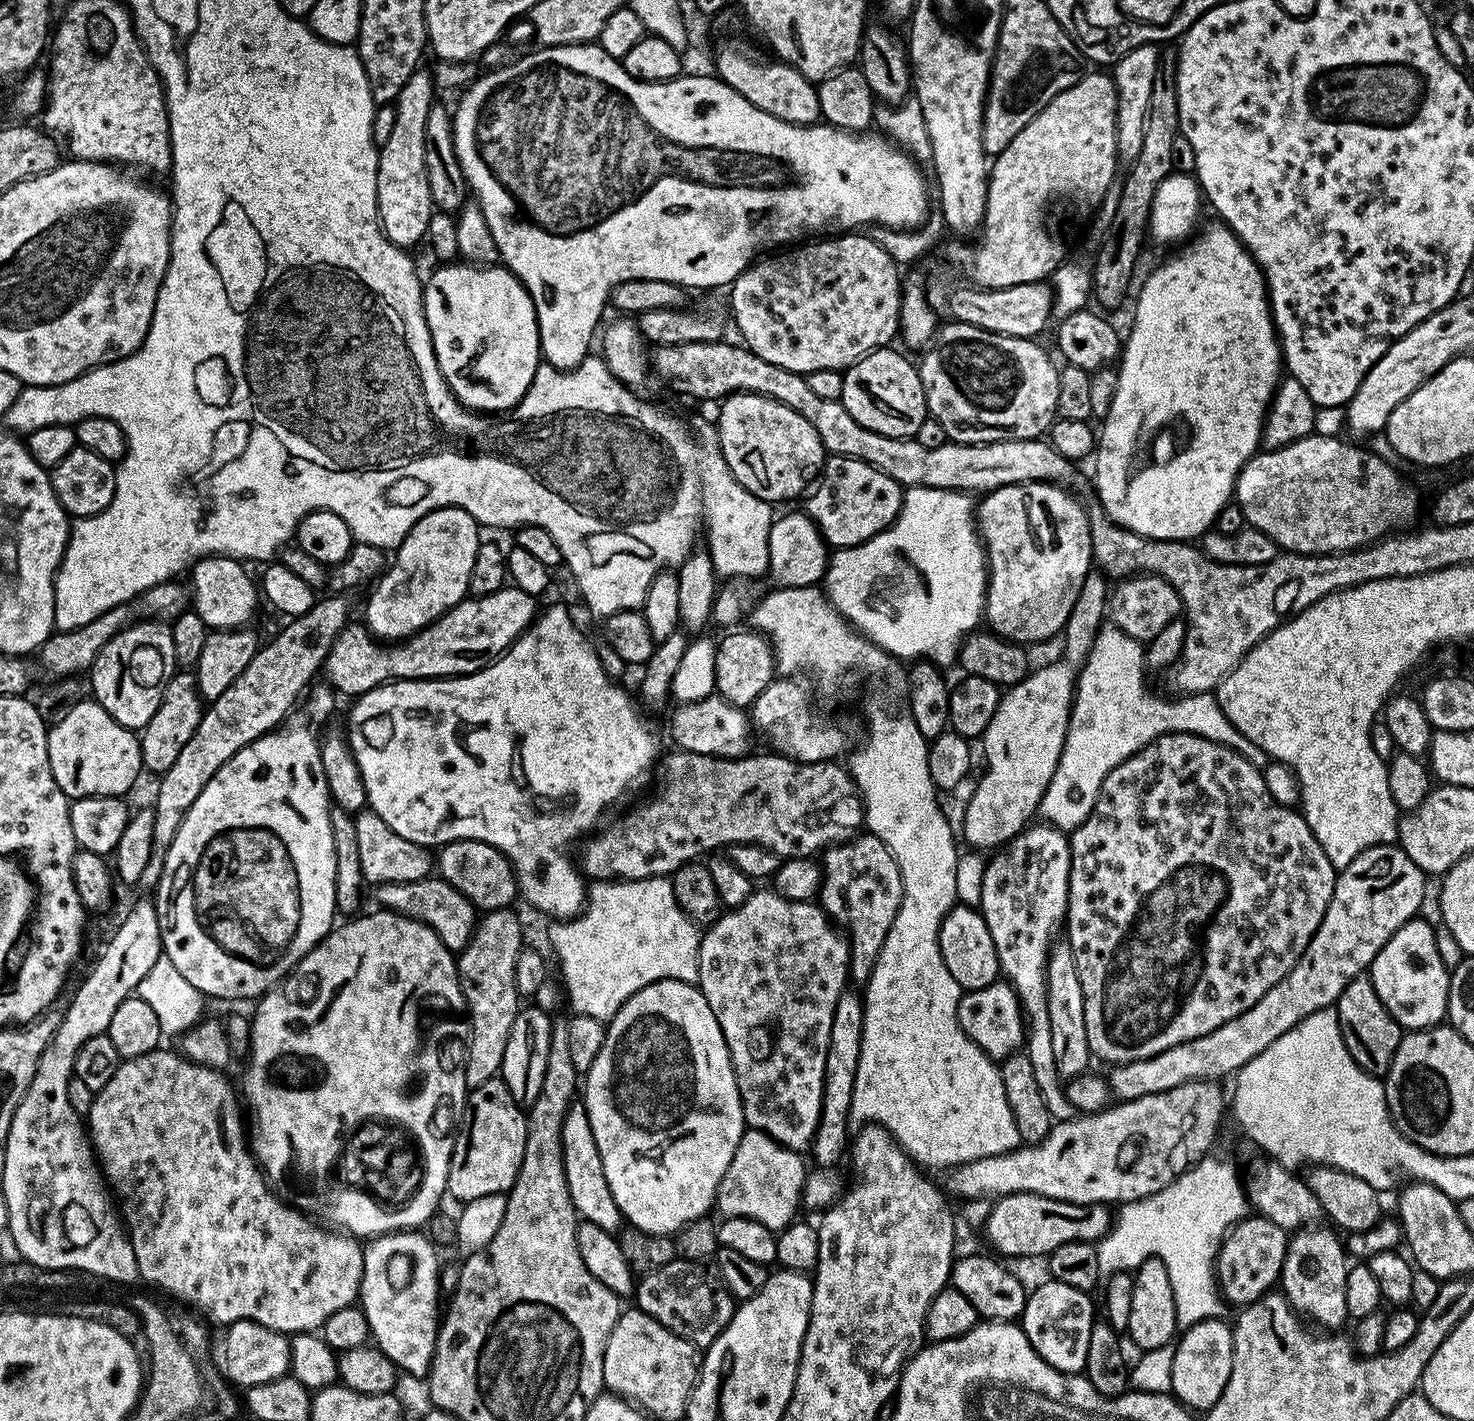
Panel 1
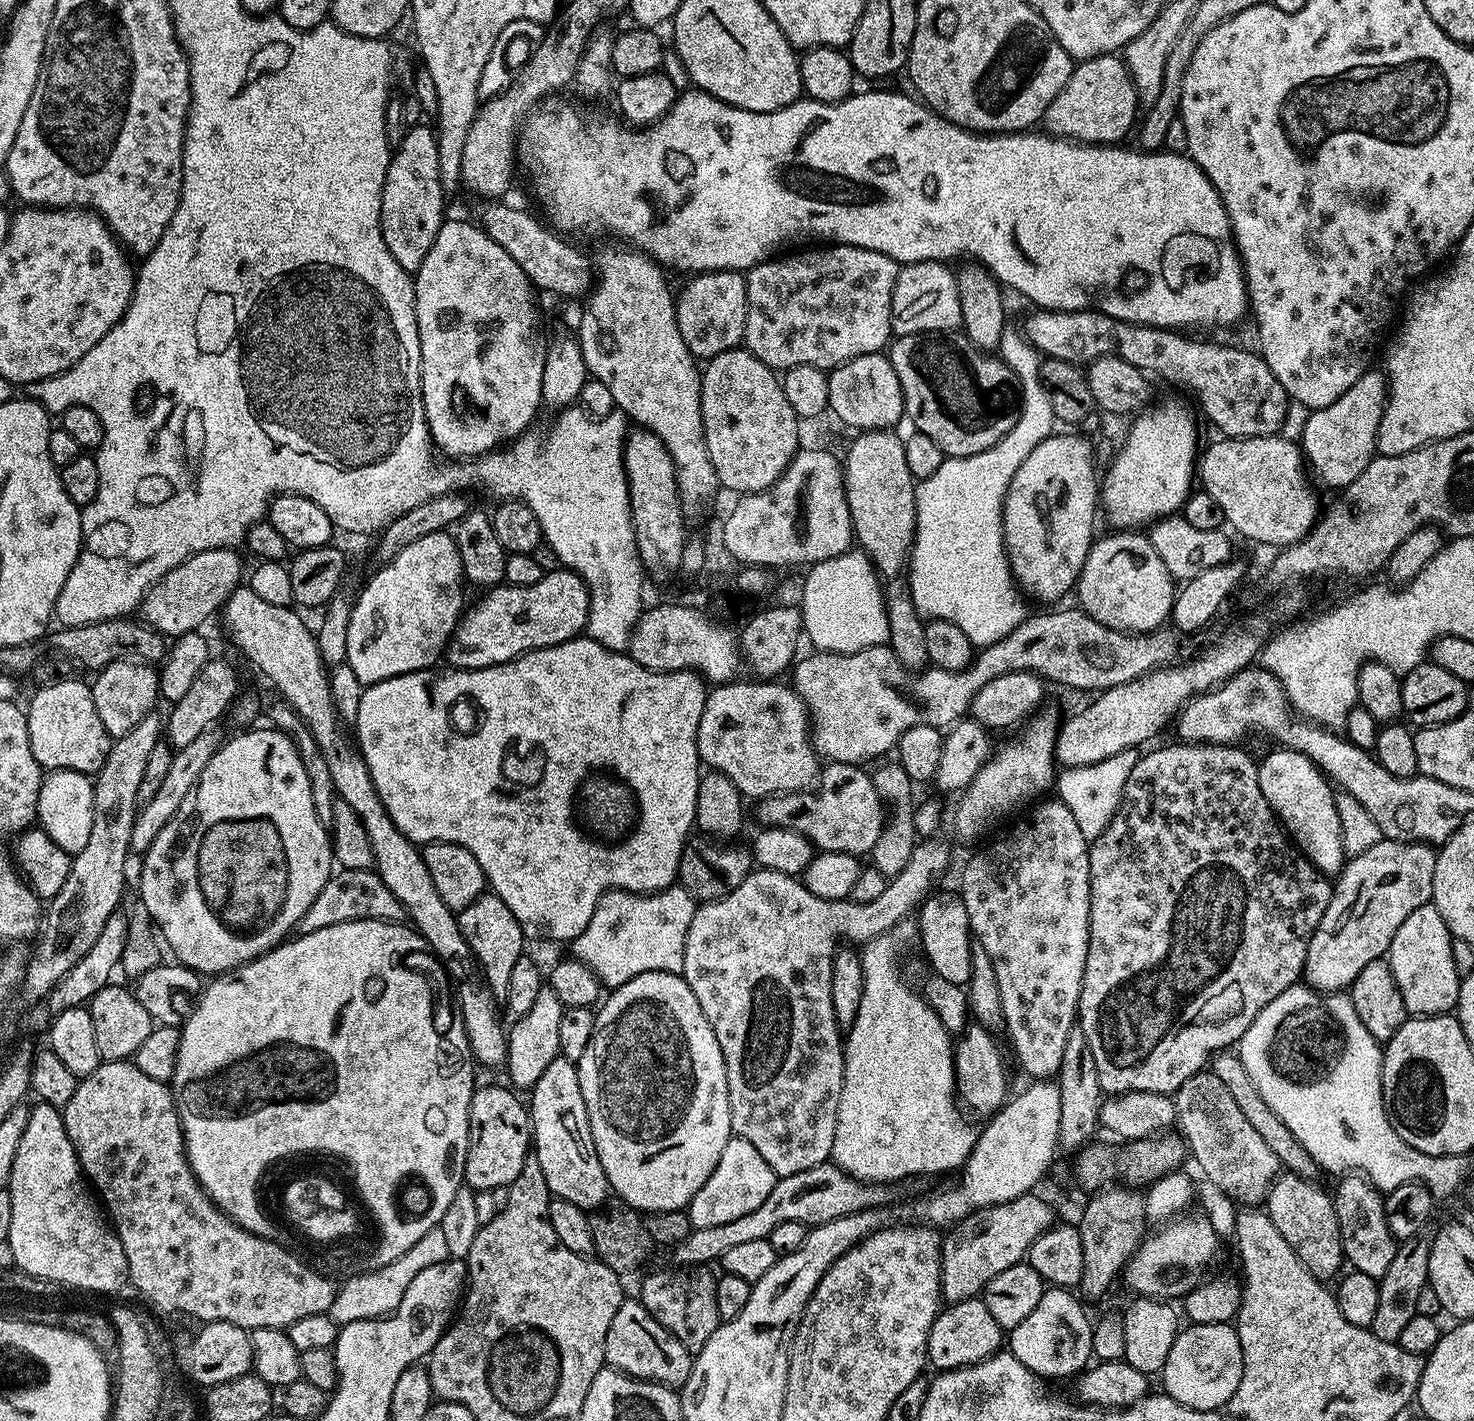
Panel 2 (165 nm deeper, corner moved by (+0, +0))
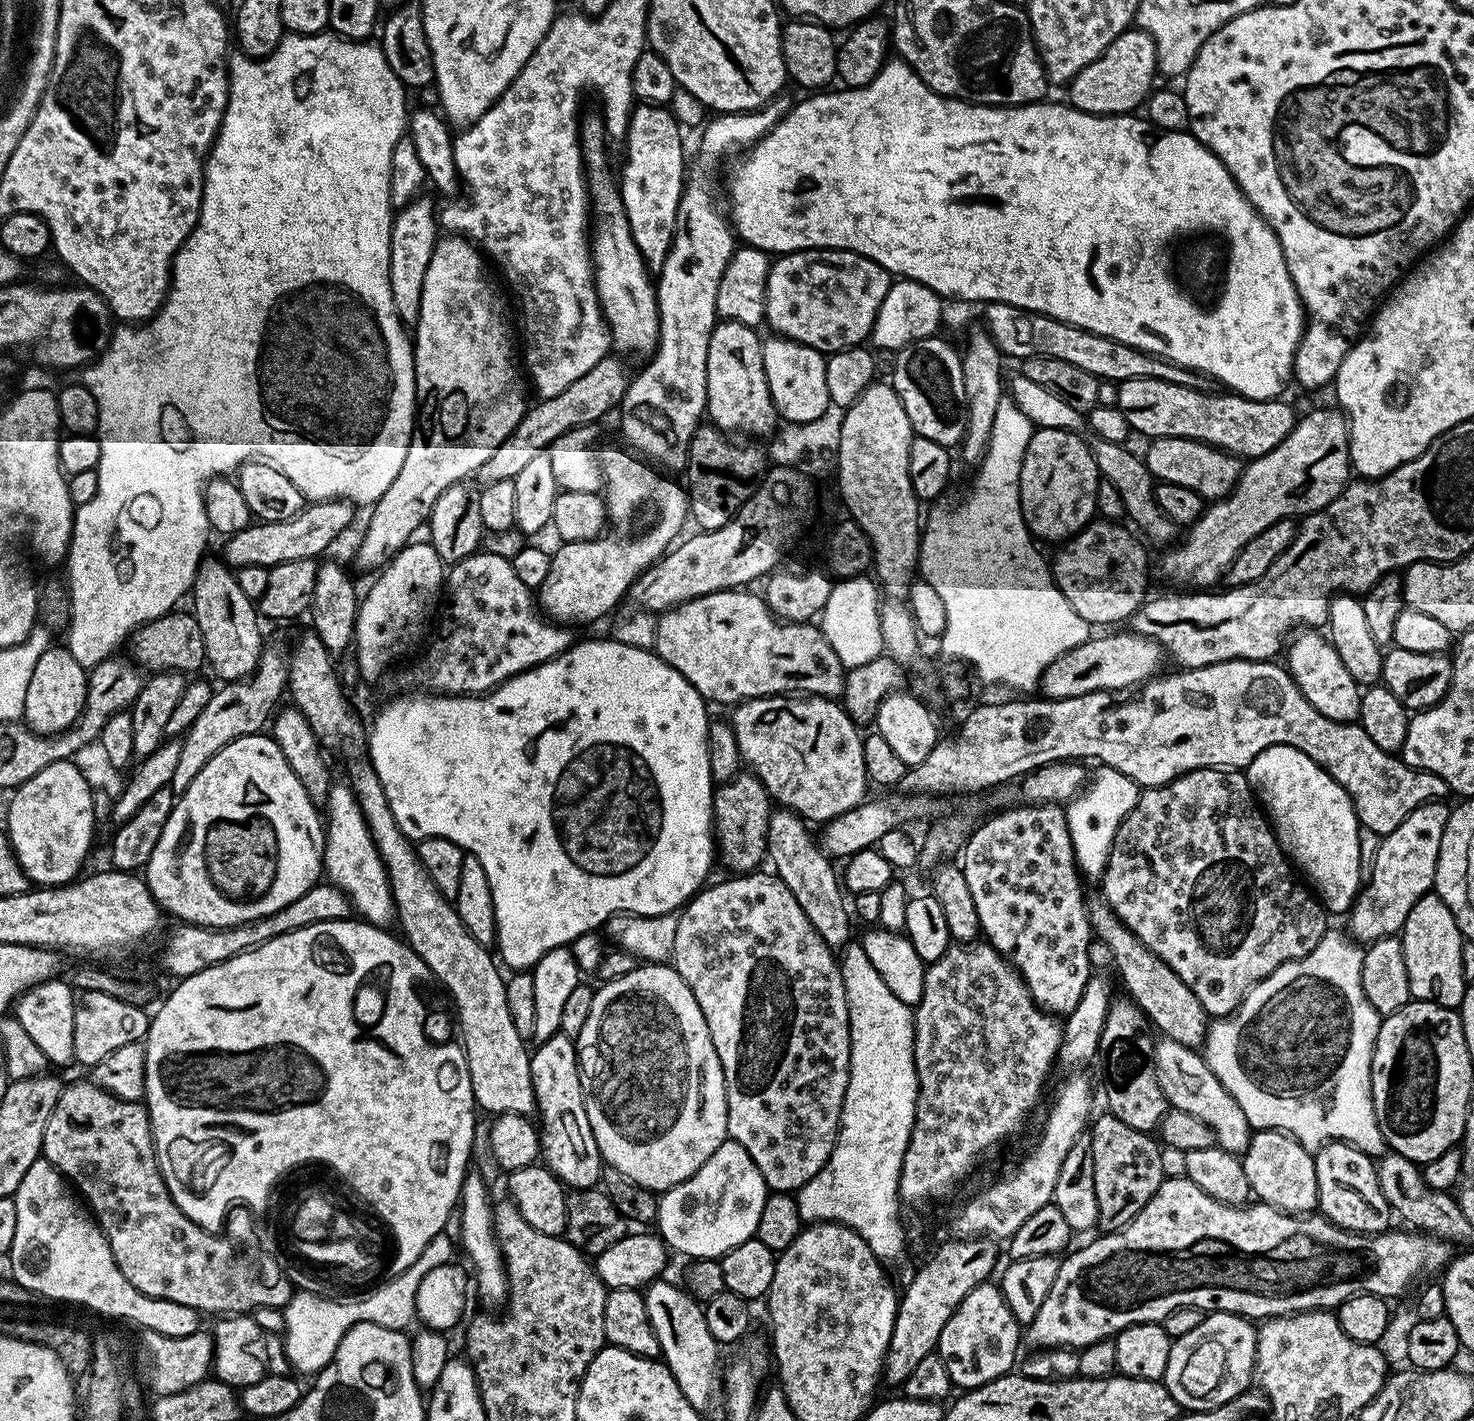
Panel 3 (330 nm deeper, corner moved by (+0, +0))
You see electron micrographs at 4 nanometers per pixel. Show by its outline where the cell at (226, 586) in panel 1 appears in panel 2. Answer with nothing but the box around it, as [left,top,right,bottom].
[222,586,508,1068]

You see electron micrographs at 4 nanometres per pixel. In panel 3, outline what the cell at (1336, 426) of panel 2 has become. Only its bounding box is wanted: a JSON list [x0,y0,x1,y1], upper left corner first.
[1160,408,1350,590]

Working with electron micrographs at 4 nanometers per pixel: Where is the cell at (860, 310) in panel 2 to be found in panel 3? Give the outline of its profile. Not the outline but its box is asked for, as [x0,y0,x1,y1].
[764,248,894,354]

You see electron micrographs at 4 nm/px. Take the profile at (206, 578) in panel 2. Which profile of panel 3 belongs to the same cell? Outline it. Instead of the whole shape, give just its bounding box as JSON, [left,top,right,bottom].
[223,500,357,570]

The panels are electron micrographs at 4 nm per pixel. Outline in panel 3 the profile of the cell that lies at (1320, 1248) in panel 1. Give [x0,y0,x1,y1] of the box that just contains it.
[1242,1128,1318,1214]

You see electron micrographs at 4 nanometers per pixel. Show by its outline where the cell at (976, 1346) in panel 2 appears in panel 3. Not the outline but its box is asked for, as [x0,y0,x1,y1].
[938,1282,1022,1390]

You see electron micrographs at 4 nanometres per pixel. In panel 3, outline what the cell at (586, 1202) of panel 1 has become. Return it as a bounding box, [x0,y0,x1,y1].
[532,1034,601,1189]

